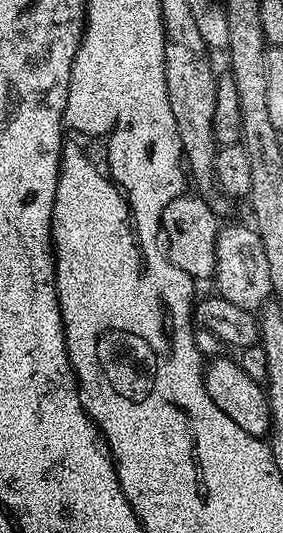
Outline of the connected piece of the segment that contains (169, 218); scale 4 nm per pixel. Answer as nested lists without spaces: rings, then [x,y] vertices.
[[[185,195],[174,199],[166,207],[166,211],[162,211],[160,220],[162,244],[170,263],[186,271],[186,275],[190,275],[193,282],[211,282],[216,275],[216,244],[222,222],[216,218],[219,217],[217,210],[213,209],[203,196],[195,196]]]

